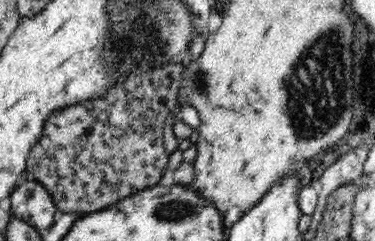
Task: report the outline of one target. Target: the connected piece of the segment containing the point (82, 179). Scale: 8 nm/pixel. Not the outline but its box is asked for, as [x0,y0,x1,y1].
[27,62,183,215]

